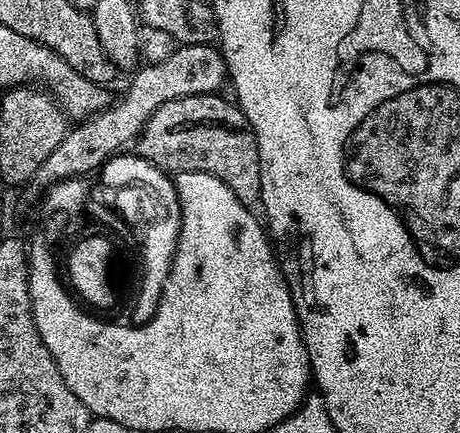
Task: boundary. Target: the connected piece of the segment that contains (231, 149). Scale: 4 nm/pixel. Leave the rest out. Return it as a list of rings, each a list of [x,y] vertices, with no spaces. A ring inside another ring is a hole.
[[[190,124],[172,131],[173,162],[169,166],[177,167],[177,174],[203,172],[223,180],[231,192],[244,206],[252,207],[261,200],[261,165],[259,164],[259,144],[257,137],[248,129],[232,130],[230,126],[208,126]]]

